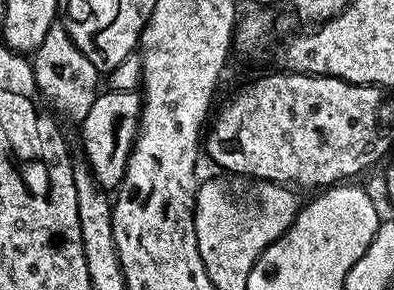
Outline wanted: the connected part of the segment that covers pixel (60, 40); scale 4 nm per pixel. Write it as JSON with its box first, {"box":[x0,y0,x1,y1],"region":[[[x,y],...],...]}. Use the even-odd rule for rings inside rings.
{"box":[31,23,99,122],"region":[[[53,23],[51,30],[47,30],[47,38],[43,38],[37,51],[32,53],[31,63],[40,99],[44,103],[46,100],[54,108],[54,113],[62,112],[63,115],[70,116],[73,122],[80,122],[87,110],[91,110],[99,94],[99,73],[95,66],[91,66],[91,62],[87,62],[87,54],[83,54],[83,50],[75,46],[64,26]]]}

